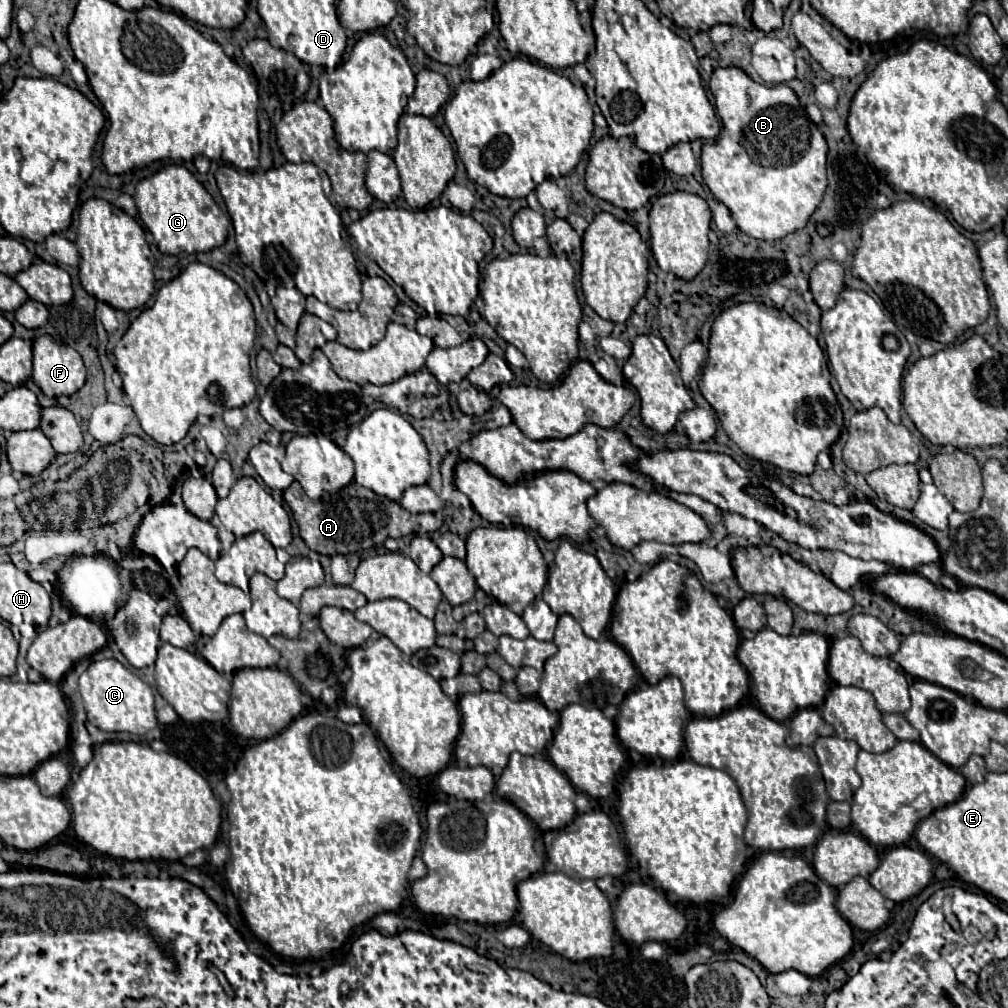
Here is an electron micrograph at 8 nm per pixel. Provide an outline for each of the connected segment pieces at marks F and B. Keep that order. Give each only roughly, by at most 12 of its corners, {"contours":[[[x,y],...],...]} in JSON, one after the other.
{"contours":[[[44,334],[32,380],[50,396],[86,382],[80,354]],[[710,78],[702,176],[758,240],[800,230],[828,144],[786,84]]]}

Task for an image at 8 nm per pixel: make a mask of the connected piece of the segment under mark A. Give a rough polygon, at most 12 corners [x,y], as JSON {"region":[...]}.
{"region":[[298,482],[283,498],[300,538],[324,556],[386,538],[434,532],[434,514],[354,482],[310,500]]}

